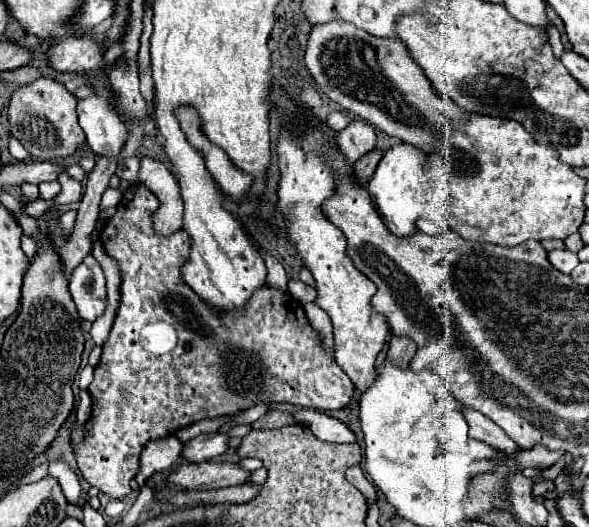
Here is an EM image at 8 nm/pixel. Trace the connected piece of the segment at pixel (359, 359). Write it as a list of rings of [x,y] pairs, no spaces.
[[[283,131],[279,135],[279,143],[277,143],[277,155],[279,155],[279,171],[281,171],[281,177],[279,177],[279,207],[281,211],[285,213],[287,217],[287,233],[289,233],[289,239],[293,243],[293,249],[295,249],[295,255],[299,255],[305,263],[305,267],[313,273],[315,281],[317,281],[317,305],[327,311],[327,315],[331,317],[331,323],[333,323],[333,339],[335,339],[335,361],[337,365],[349,375],[351,383],[355,385],[355,389],[359,389],[361,393],[375,381],[375,359],[377,355],[381,353],[381,349],[385,347],[385,339],[387,339],[387,333],[389,333],[389,327],[385,325],[385,317],[377,315],[373,311],[373,307],[369,305],[371,303],[371,297],[373,293],[377,291],[375,285],[361,273],[355,269],[355,265],[351,263],[351,259],[347,257],[347,241],[345,241],[345,235],[341,229],[333,227],[327,217],[321,213],[321,203],[333,195],[335,191],[335,179],[333,179],[333,173],[329,169],[329,165],[323,161],[321,153],[305,153],[301,151],[299,143],[287,133]]]

